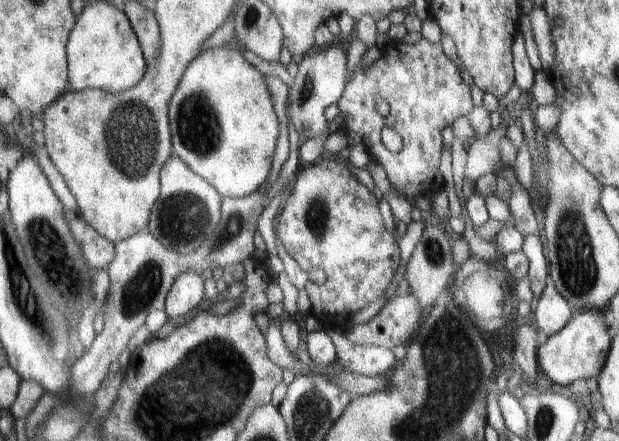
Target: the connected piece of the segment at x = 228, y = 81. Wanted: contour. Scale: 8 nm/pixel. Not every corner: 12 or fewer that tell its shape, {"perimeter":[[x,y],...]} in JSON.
{"perimeter":[[238,49],[170,99],[174,154],[224,197],[266,187],[281,120]]}

